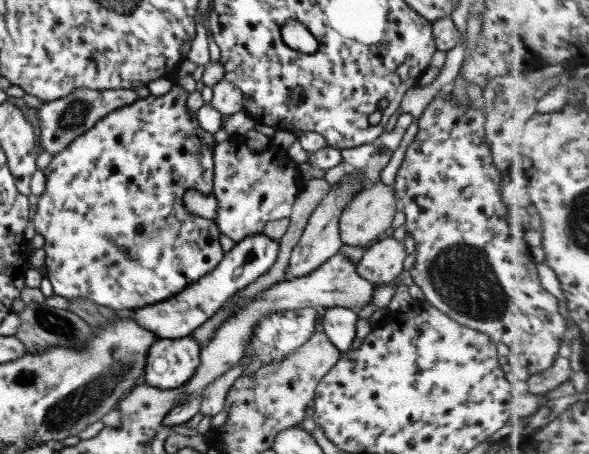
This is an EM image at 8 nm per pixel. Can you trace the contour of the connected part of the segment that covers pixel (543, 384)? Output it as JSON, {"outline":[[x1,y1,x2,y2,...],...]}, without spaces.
{"outline":[[558,356,551,367,543,369,541,373,526,376,527,390,536,395,549,393,561,386,563,382,568,382,572,373,569,357]]}

